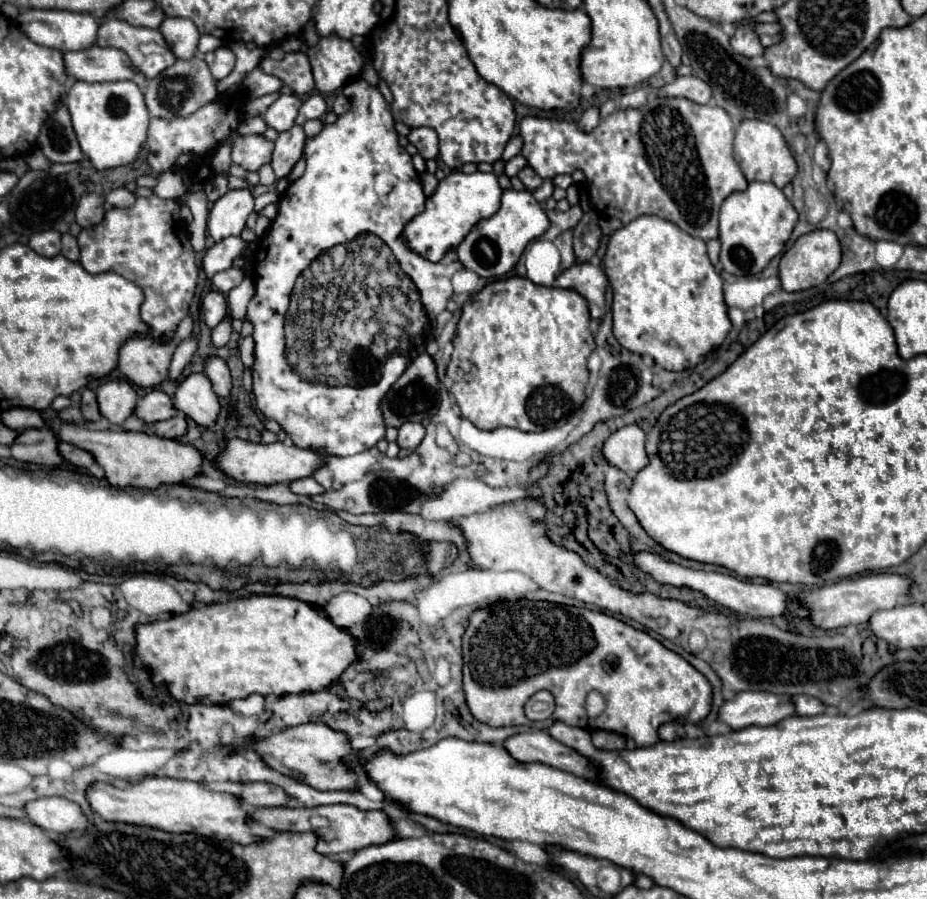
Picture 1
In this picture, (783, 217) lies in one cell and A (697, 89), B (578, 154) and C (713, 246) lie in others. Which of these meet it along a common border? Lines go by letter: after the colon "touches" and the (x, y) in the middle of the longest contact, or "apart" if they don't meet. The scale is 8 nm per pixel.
A: apart
B: touches (720, 207)
C: touches (719, 254)

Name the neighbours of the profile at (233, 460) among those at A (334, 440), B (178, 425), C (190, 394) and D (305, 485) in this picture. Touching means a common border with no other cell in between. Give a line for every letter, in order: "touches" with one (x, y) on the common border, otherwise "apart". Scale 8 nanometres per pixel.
A: touches (307, 448)
B: apart
C: apart
D: touches (300, 478)

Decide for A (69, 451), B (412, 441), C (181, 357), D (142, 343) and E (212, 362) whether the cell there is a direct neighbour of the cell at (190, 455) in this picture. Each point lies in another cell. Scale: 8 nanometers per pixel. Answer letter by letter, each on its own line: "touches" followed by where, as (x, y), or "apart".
A: touches (79, 448)
B: apart
C: apart
D: apart
E: apart

